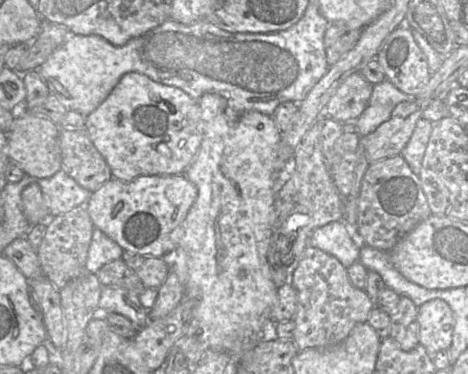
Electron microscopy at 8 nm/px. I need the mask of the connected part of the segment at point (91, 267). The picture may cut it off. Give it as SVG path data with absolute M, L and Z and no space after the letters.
M99 229L93 231L85 270L95 274L103 265L121 259L123 248Z

